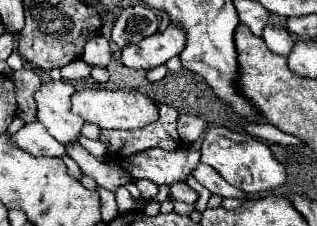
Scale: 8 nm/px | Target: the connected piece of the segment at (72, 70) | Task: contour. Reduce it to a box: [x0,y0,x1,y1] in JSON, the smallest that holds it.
[61,61,91,77]

